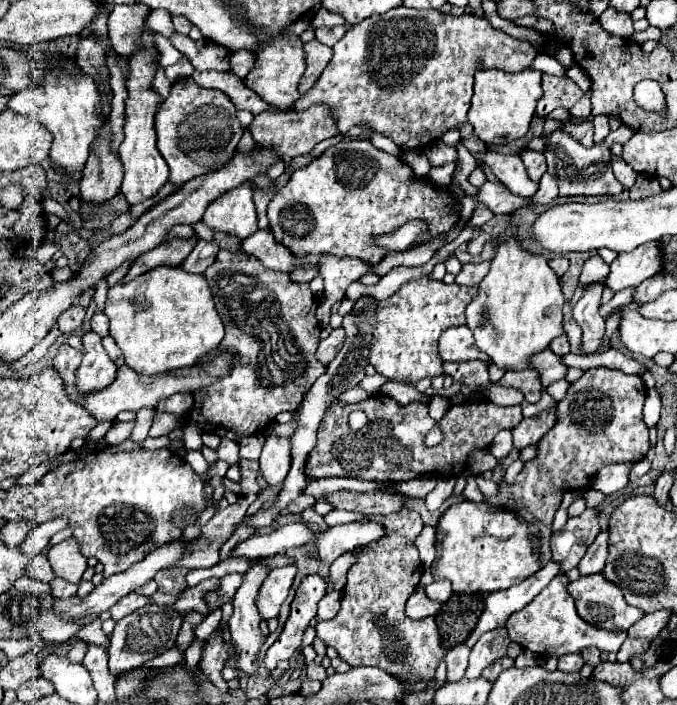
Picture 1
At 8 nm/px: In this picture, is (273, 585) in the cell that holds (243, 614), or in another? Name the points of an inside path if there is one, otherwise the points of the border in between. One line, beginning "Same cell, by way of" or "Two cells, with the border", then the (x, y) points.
Two cells, with the border (261, 620), (261, 617), (257, 614), (256, 597), (264, 579), (271, 571)

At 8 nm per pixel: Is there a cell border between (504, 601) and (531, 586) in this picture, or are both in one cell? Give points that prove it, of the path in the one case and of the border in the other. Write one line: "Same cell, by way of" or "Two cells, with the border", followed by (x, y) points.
Same cell, by way of (521, 598)

